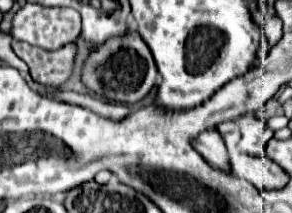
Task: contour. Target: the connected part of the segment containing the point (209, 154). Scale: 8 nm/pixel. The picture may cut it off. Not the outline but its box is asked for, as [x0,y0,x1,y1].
[194,131,230,173]

